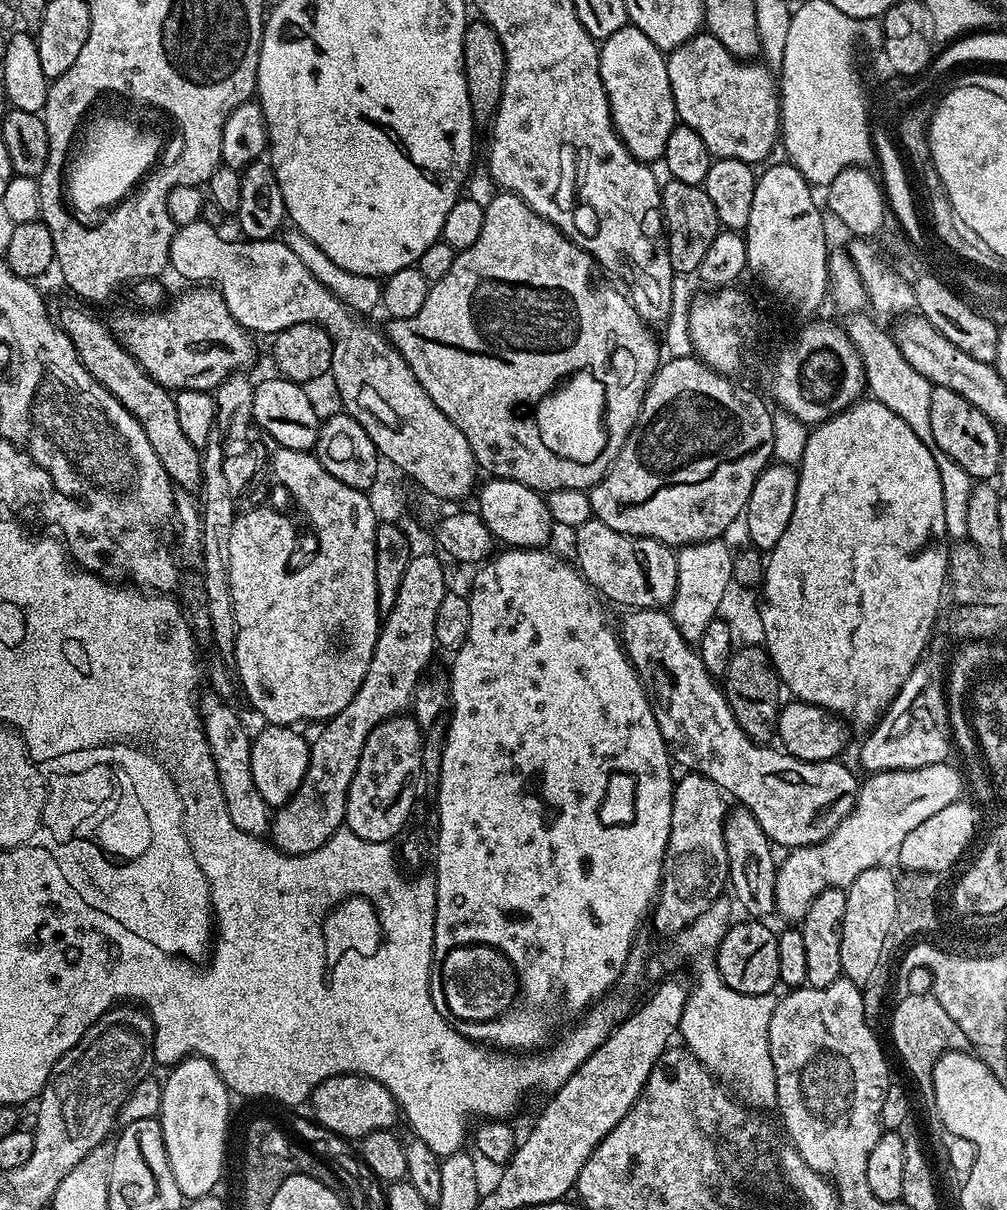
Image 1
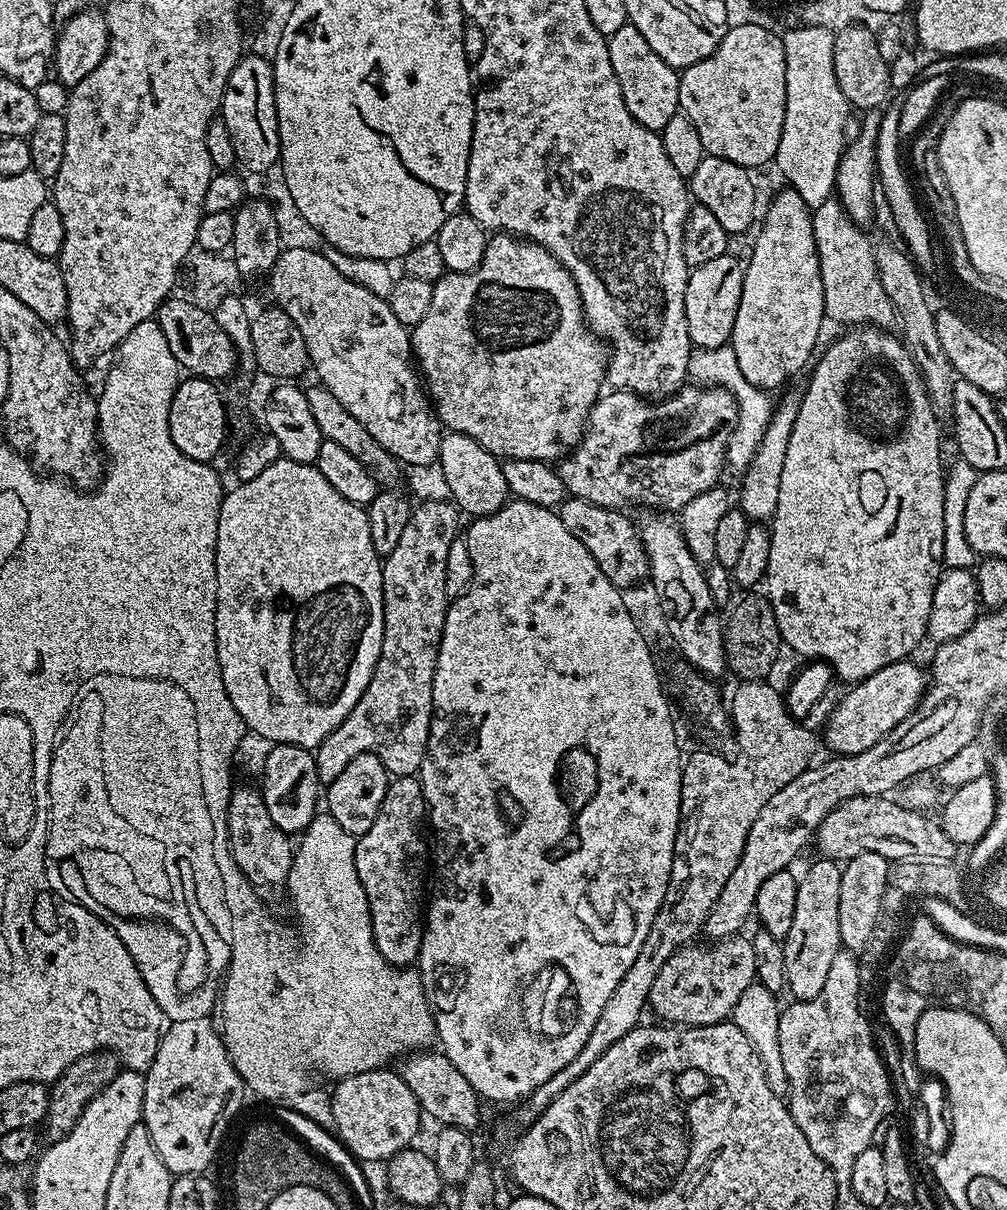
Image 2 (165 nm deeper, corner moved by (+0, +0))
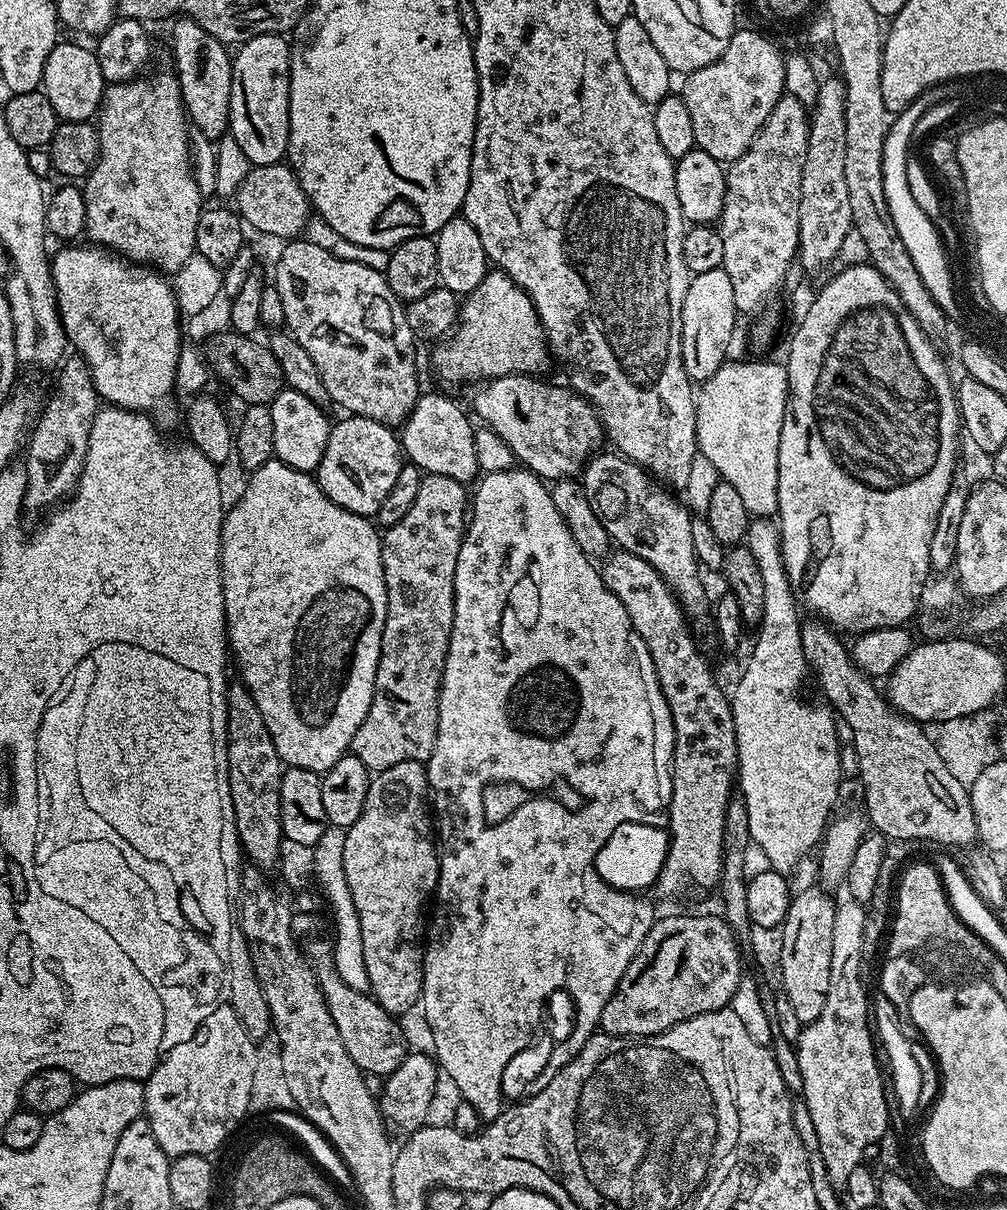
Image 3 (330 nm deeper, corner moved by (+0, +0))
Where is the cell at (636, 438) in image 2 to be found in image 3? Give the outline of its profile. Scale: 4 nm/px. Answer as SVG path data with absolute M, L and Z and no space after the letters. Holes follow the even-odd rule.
M513 374L510 376L499 376L497 380L489 380L487 382L481 383L480 388L472 396L472 408L471 411L474 413L476 411L475 419L483 422L487 427L492 428L499 434L502 438L502 442L506 442L506 446L510 446L510 450L516 456L517 461L523 467L527 468L529 472L532 472L536 476L540 477L541 480L545 482L555 482L557 480L562 480L565 478L576 478L581 475L584 471L585 464L588 463L590 457L601 447L600 443L605 443L606 433L604 431L603 424L600 423L600 417L595 408L592 407L592 403L589 400L584 399L579 392L573 390L571 387L565 386L565 388L551 388L548 384L543 384L542 381L536 380L540 378L533 378L528 374Z

